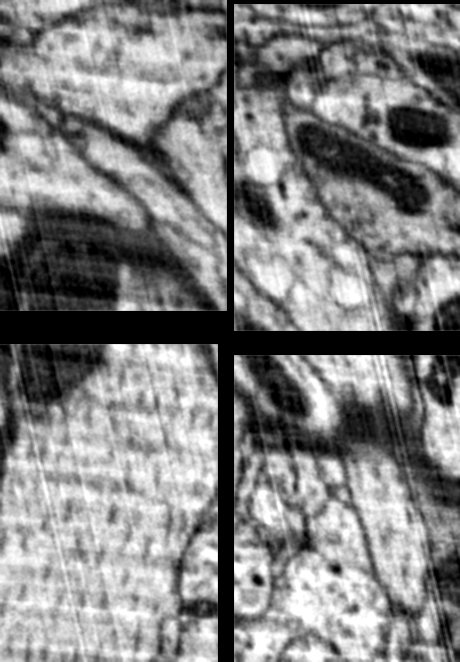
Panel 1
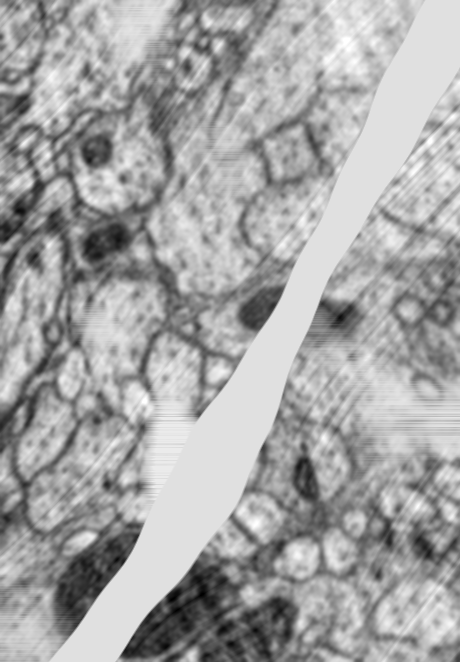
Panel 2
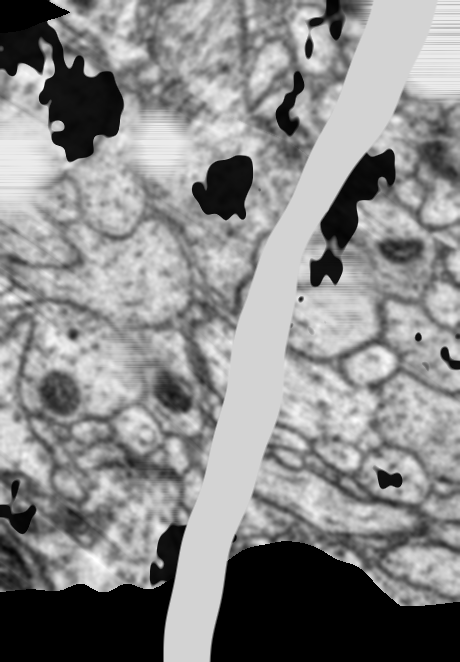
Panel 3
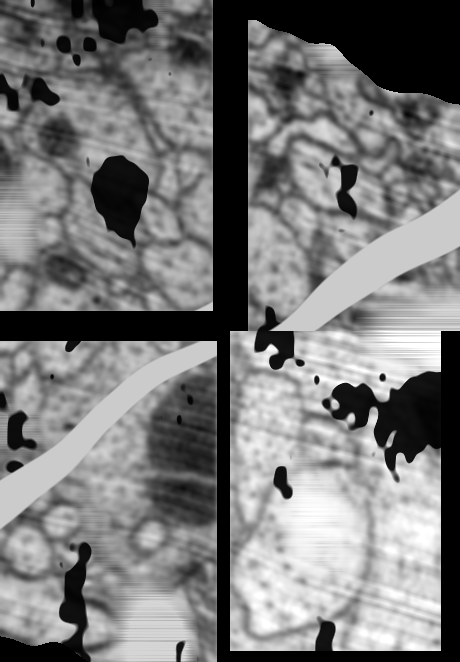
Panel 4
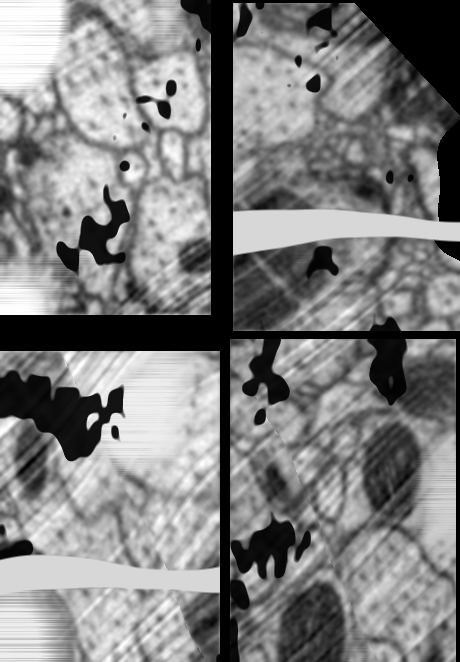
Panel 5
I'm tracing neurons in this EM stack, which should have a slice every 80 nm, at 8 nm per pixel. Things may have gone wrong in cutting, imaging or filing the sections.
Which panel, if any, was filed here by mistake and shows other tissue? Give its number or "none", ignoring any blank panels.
1

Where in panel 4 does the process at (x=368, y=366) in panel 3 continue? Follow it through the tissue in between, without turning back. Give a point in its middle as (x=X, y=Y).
(x=164, y=225)

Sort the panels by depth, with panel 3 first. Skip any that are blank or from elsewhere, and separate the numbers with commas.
3, 2, 4, 5

